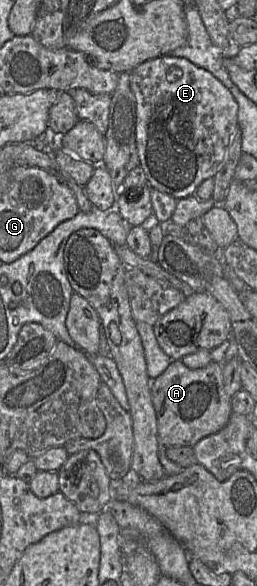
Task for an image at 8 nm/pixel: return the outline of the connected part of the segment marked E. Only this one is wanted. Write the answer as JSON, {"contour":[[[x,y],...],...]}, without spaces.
{"contour":[[[163,55],[147,60],[130,73],[130,86],[136,99],[136,145],[148,184],[175,199],[194,195],[206,179],[214,178],[233,136],[238,131],[238,103],[213,74],[183,57]]]}

